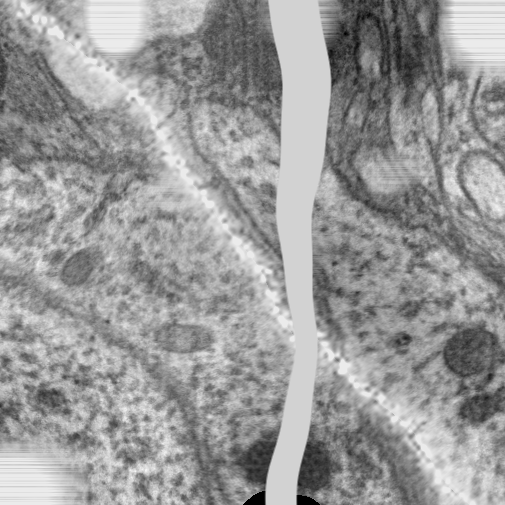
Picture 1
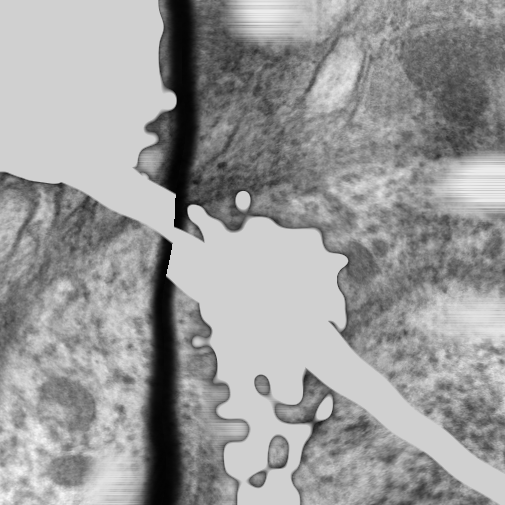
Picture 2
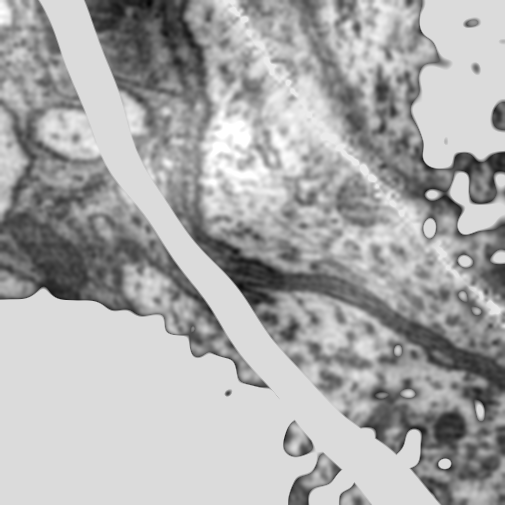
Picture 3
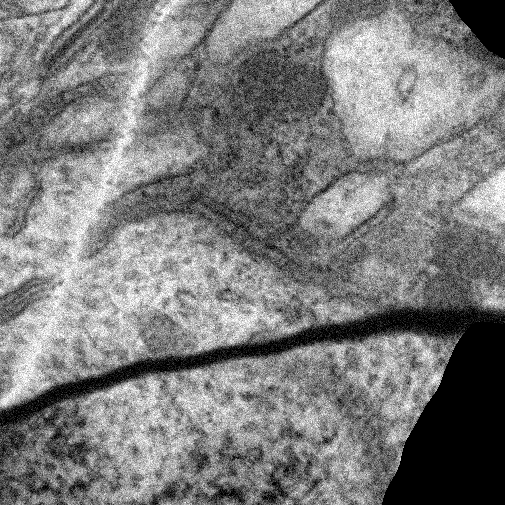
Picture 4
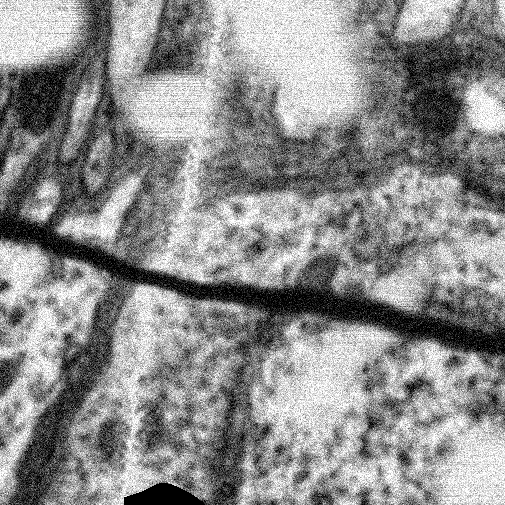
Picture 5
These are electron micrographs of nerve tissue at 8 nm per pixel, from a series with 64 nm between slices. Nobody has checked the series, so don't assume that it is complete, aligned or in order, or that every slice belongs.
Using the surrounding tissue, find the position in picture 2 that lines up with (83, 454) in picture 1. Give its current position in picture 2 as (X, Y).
(322, 500)

